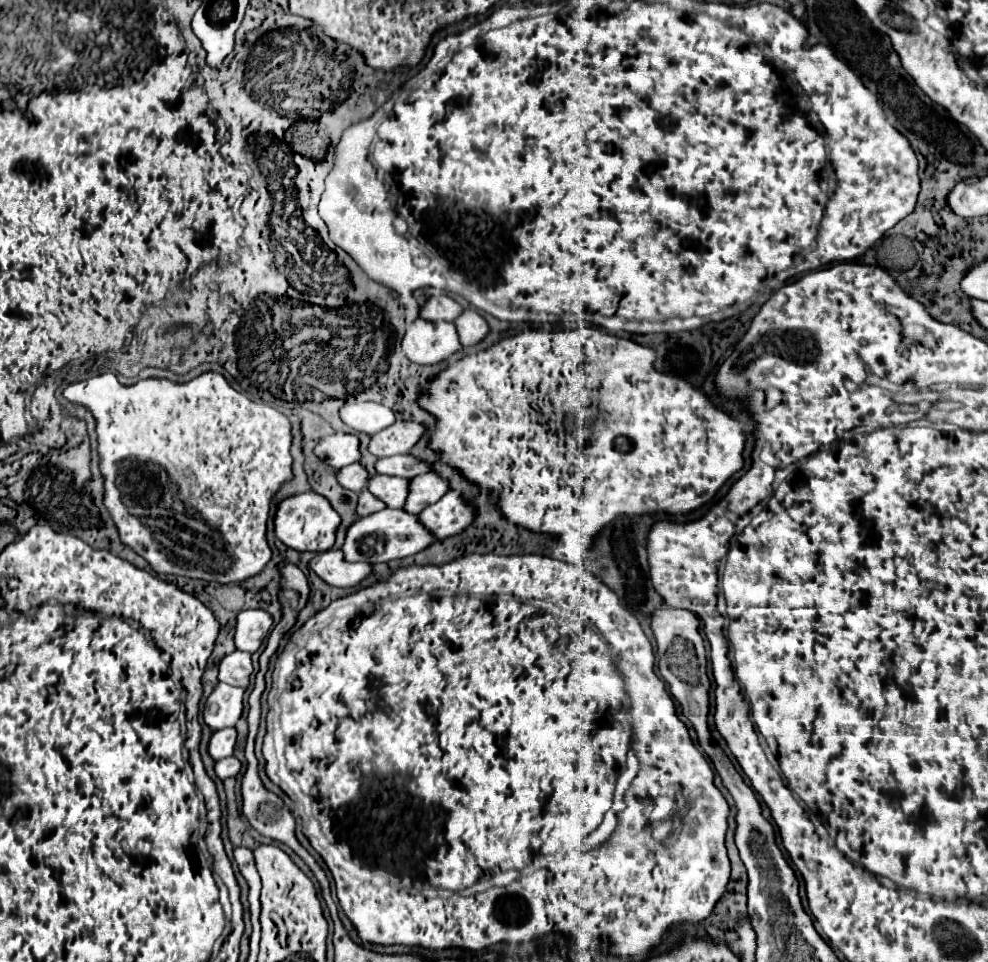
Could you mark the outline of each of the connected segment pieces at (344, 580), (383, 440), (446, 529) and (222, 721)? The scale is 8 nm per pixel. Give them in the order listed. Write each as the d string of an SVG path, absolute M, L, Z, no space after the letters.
M341 550L319 552L309 560L309 568L331 586L357 586L363 578L371 574L371 564L343 560Z
M395 422L389 428L373 434L367 450L377 458L385 458L393 454L407 454L415 446L415 442L423 436L423 432L425 432L423 424Z
M447 492L439 502L427 506L417 518L435 536L435 540L445 540L447 536L461 534L473 522L473 508L467 506L457 492Z
M219 682L215 690L209 694L203 708L205 724L211 730L235 726L243 710L243 692L245 692L243 688Z

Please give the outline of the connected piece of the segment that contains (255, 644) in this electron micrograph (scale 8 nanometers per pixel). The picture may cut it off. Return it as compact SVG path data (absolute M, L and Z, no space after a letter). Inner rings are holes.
M241 610L237 614L235 638L233 638L237 650L251 652L251 654L259 650L271 626L273 626L273 620L265 610Z

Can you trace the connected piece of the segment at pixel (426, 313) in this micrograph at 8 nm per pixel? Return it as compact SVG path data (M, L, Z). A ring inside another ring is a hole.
M431 296L419 310L419 316L423 320L429 322L437 322L437 320L447 320L453 322L453 318L457 318L461 314L461 306L449 298L449 296Z

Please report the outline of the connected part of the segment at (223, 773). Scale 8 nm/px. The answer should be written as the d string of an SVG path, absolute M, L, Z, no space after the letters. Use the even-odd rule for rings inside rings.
M229 756L229 758L223 758L223 760L215 762L215 774L221 780L235 776L239 772L239 768L241 768L241 762L235 756Z

